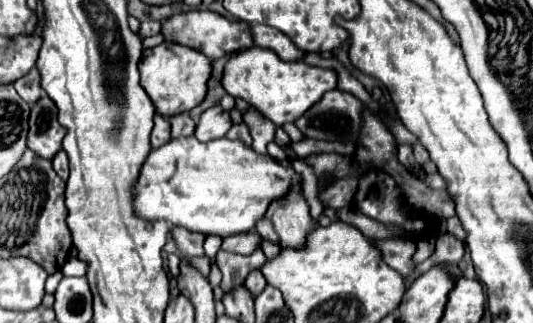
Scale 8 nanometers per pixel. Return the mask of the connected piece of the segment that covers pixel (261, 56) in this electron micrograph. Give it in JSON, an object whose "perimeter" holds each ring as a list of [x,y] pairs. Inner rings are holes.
{"perimeter":[[[250,47],[230,57],[224,67],[222,85],[232,97],[242,97],[264,117],[282,127],[302,117],[312,105],[316,105],[316,101],[320,101],[320,97],[324,97],[326,91],[336,89],[338,73],[334,69],[310,67],[302,61],[280,61],[272,49]]]}

